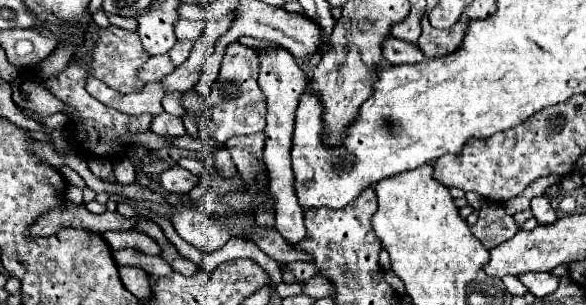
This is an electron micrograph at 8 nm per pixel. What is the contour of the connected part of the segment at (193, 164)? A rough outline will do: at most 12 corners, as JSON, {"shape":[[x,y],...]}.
{"shape":[[180,159],[178,165],[192,171],[200,179],[206,177],[206,167],[198,159]]}

